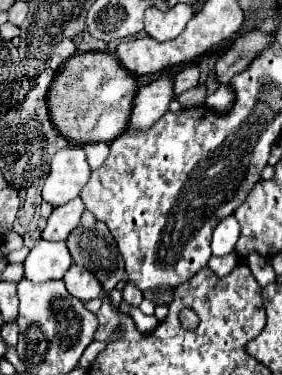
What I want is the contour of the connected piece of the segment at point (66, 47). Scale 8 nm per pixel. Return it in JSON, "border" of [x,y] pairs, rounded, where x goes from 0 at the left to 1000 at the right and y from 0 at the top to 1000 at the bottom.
{"border":[[[248,101],[220,107],[220,112],[199,123],[199,139],[191,139],[191,155],[184,155],[184,165],[177,165],[177,181],[184,181],[191,192],[206,192],[206,181],[213,181],[234,160],[248,160],[270,139],[277,139],[277,133],[270,133],[270,123],[262,123],[262,112],[255,112]]]}

